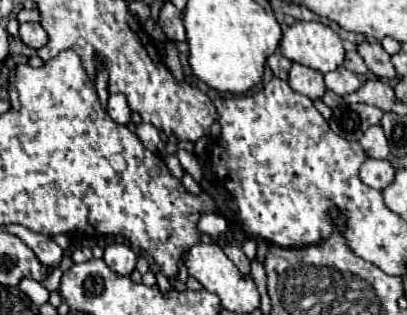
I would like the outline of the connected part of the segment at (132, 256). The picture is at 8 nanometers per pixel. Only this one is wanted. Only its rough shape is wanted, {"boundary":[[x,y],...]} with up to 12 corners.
{"boundary":[[111,244],[103,260],[121,276],[131,274],[137,254],[127,244]]}

